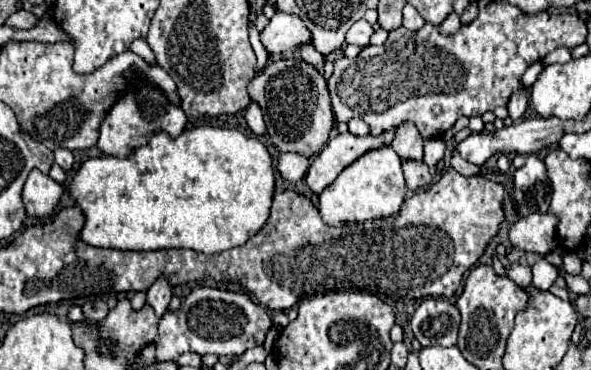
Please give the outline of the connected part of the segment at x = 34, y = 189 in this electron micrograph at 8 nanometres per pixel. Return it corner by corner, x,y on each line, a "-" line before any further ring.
32,170
24,184
22,200
26,206
28,216
32,218
50,218
62,198
62,186
56,184
50,176
42,174
40,170

